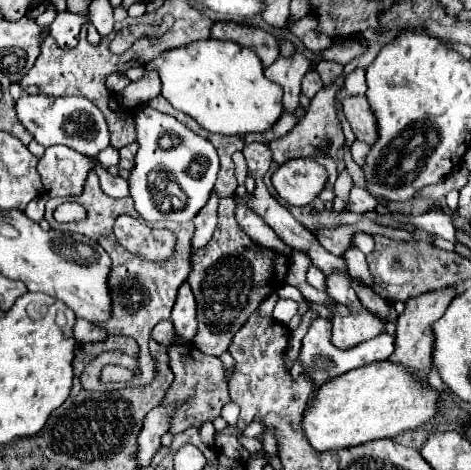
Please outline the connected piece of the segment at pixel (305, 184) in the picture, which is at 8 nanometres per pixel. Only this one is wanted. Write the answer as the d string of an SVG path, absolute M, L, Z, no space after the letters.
M292 159L278 167L272 175L272 183L278 195L288 205L308 205L324 189L328 181L328 171L314 159Z

